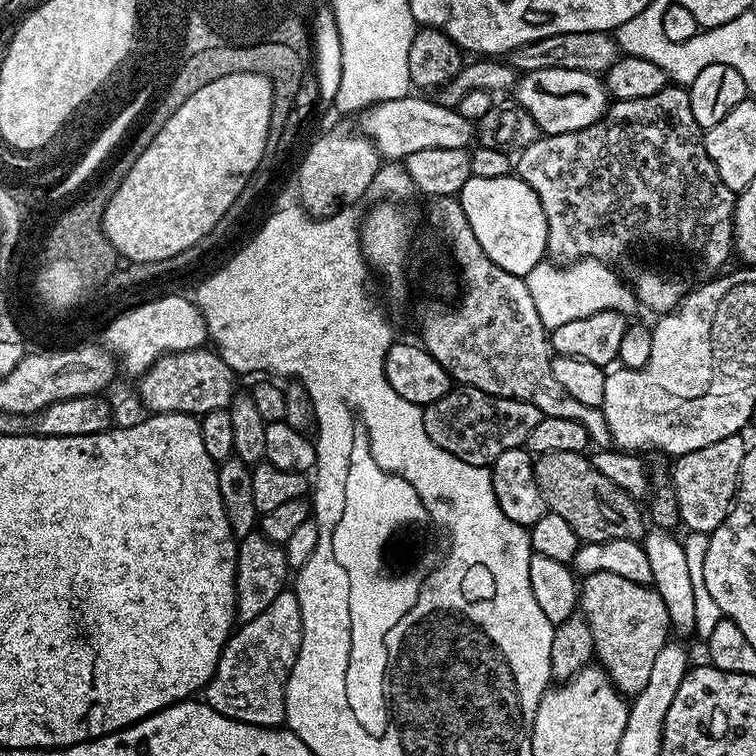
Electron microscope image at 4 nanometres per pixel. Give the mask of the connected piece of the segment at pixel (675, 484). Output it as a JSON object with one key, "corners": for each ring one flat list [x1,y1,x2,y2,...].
{"corners":[[743,435,722,438,722,442,702,446,702,450,693,450,671,461,670,483,678,498,680,524,688,532,710,534,728,517,740,482,740,467,746,451,744,439]]}

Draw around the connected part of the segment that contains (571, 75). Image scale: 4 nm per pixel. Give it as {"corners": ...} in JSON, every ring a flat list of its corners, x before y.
{"corners":[[555,68,554,70,525,72,516,81,514,95,516,95,514,96,515,103,522,105,526,114,530,114,530,118,534,118,534,122,538,122,541,133,549,136,582,130,586,126,598,122,608,111,610,103,610,95,605,81,597,73,583,72,582,70,558,70]]}

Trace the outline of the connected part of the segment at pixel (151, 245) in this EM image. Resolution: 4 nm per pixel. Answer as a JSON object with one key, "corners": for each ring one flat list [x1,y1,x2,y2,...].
{"corners":[[228,70,224,76,191,94,167,119,108,200,104,233,117,253,131,263,159,262,201,243,235,204,267,155,271,108,272,81,258,72]]}

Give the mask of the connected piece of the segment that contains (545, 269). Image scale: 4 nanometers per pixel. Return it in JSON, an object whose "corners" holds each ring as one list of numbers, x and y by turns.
{"corners":[[573,260,572,263,559,265,555,262,541,262,530,270,526,277,538,318,542,318,545,328,551,330,563,326,565,322,574,322,578,318,590,318,590,314,599,312,620,312,623,316,635,317,642,305,636,299,631,283,623,284,615,267,602,260]]}

